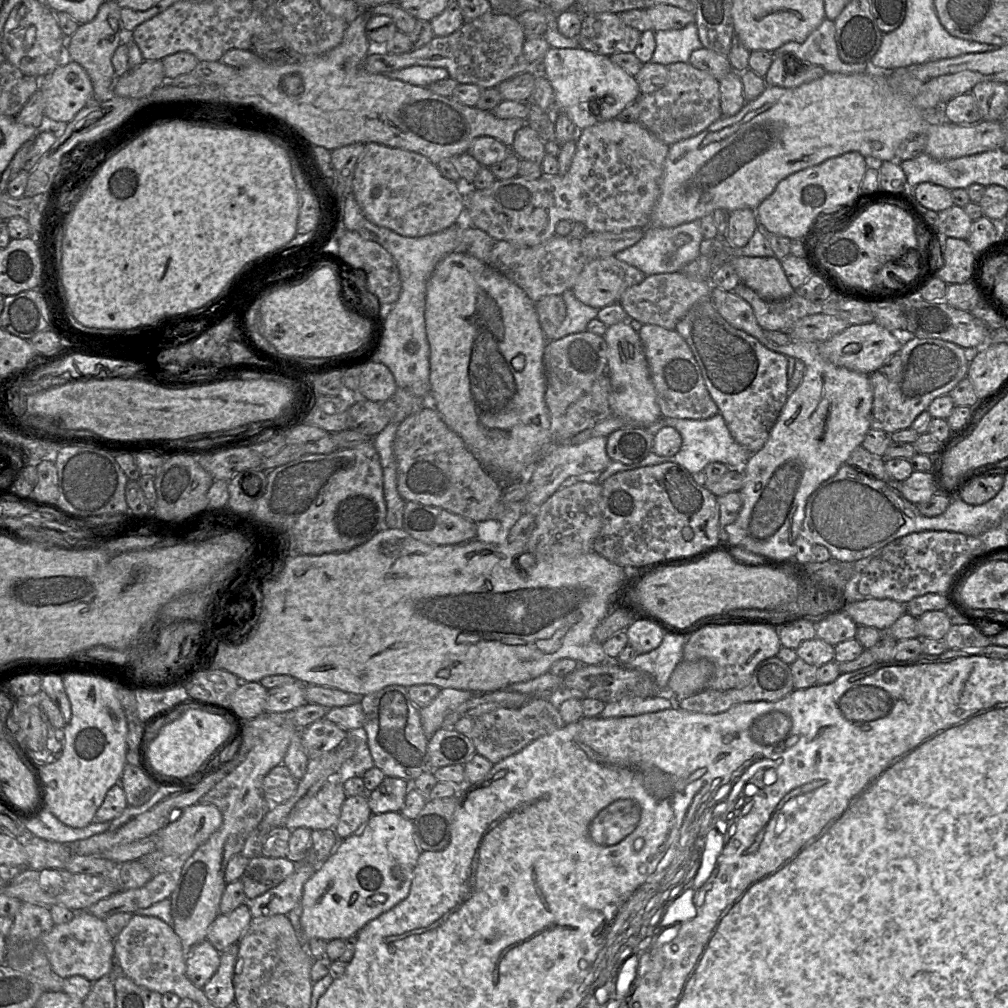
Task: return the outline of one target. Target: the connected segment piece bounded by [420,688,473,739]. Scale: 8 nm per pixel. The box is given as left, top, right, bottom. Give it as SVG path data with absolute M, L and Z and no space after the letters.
M442 689L439 695L426 707L420 709L421 722L426 736L430 739L442 728L444 719L461 704L472 697L468 690Z

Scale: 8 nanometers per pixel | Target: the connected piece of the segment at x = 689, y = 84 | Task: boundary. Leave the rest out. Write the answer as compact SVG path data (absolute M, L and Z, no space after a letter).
M690 62L668 65L666 84L653 93L641 94L635 101L640 107L638 122L669 146L700 134L723 116L719 80Z

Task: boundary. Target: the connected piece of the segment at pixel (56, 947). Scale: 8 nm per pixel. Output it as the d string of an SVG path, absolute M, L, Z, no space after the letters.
M87 911L77 912L70 922L54 924L53 928L43 935L43 944L52 970L62 979L82 976L94 983L104 976L112 976L115 967L114 938L110 935L105 920L99 919Z

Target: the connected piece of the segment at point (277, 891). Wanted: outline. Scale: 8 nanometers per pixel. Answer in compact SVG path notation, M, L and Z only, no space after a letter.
M309 862L297 863L296 869L279 885L269 889L256 899L249 901L253 919L283 914L300 907L305 883L319 866Z

